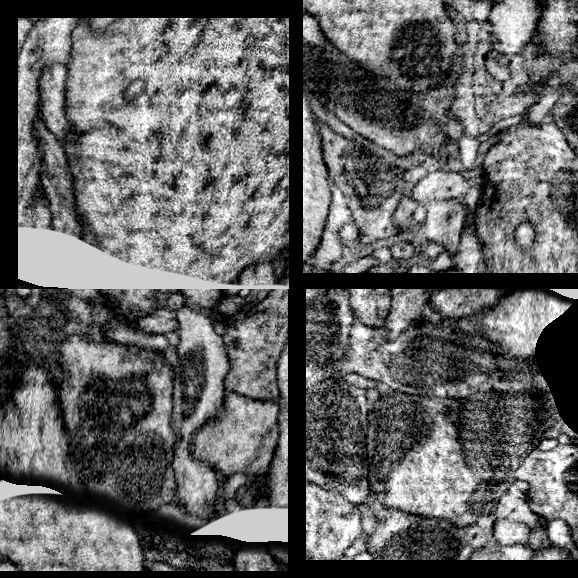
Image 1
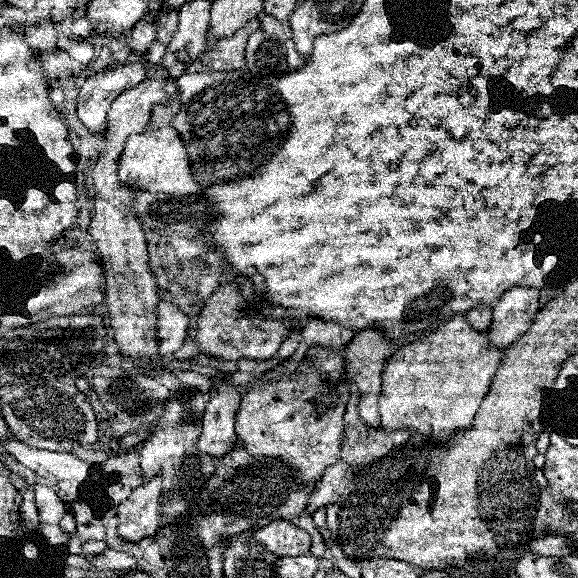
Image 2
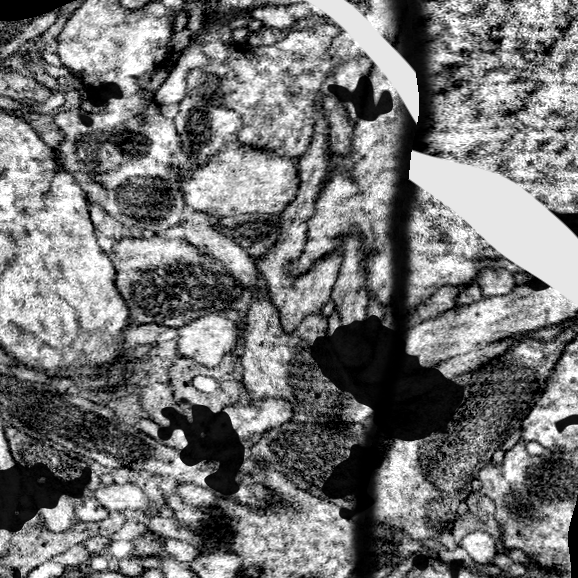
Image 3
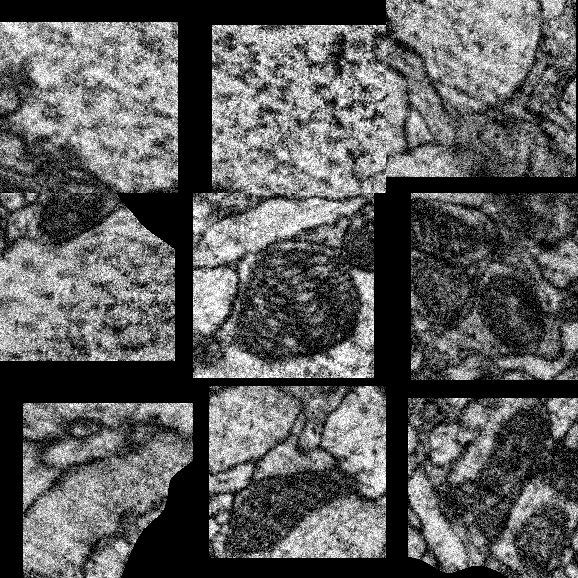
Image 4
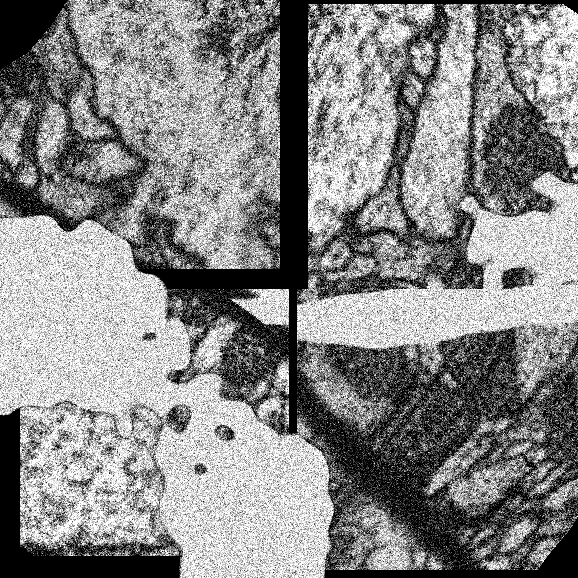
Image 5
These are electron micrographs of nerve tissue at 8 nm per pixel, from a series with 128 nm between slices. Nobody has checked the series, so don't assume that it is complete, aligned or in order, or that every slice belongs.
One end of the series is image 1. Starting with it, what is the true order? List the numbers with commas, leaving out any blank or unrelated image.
1, 3, 5, 2, 4

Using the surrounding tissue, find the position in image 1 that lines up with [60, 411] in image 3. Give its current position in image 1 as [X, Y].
[374, 91]

